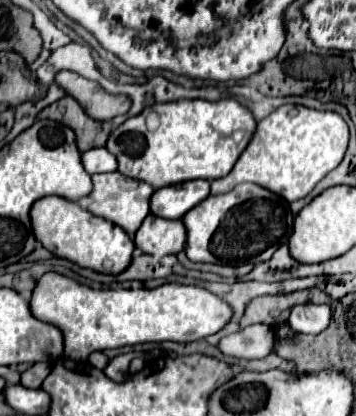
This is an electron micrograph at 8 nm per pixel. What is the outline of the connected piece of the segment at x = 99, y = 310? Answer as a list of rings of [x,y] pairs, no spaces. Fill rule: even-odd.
[[[45,273],[31,297],[37,319],[57,325],[65,337],[65,357],[85,361],[93,351],[151,341],[201,341],[221,331],[233,317],[231,305],[197,285],[165,283],[155,289],[91,289],[71,277]]]

